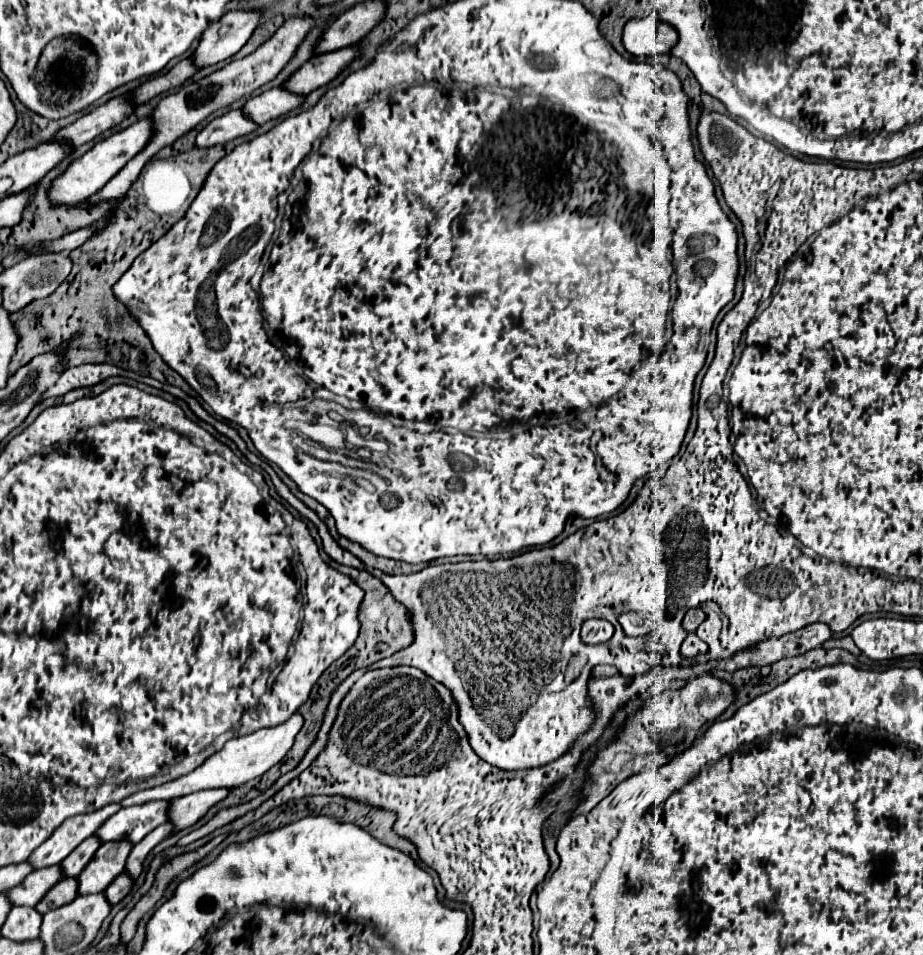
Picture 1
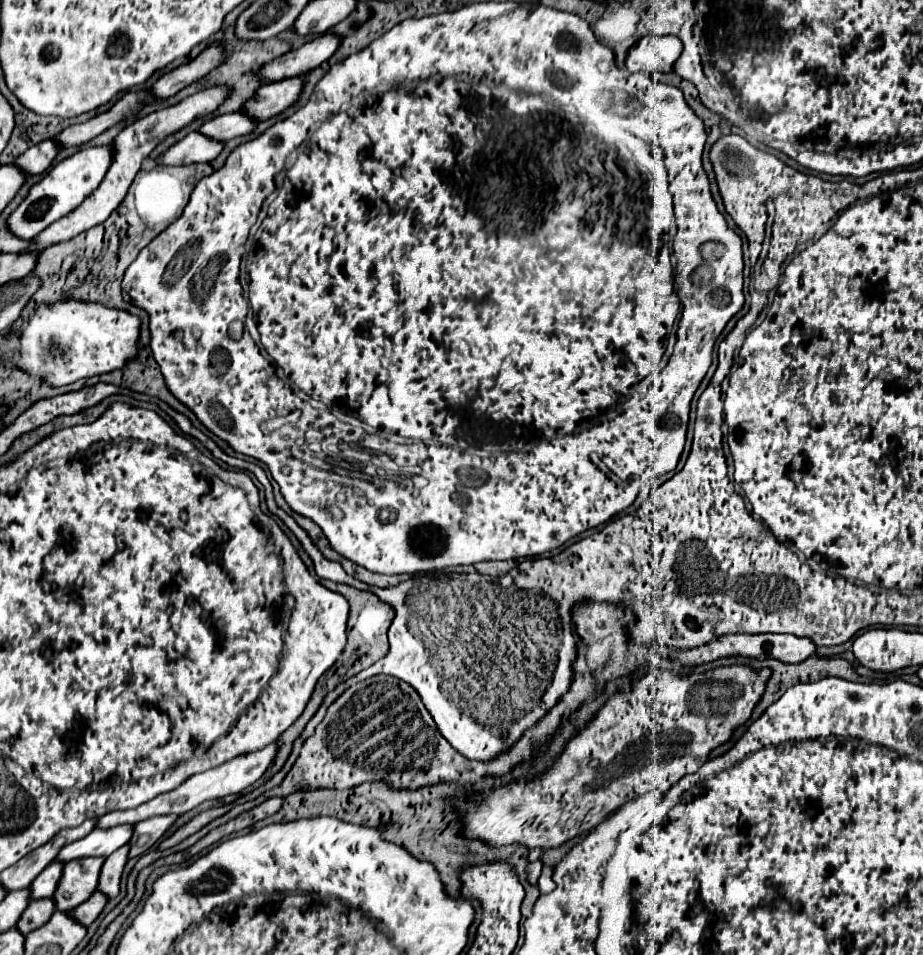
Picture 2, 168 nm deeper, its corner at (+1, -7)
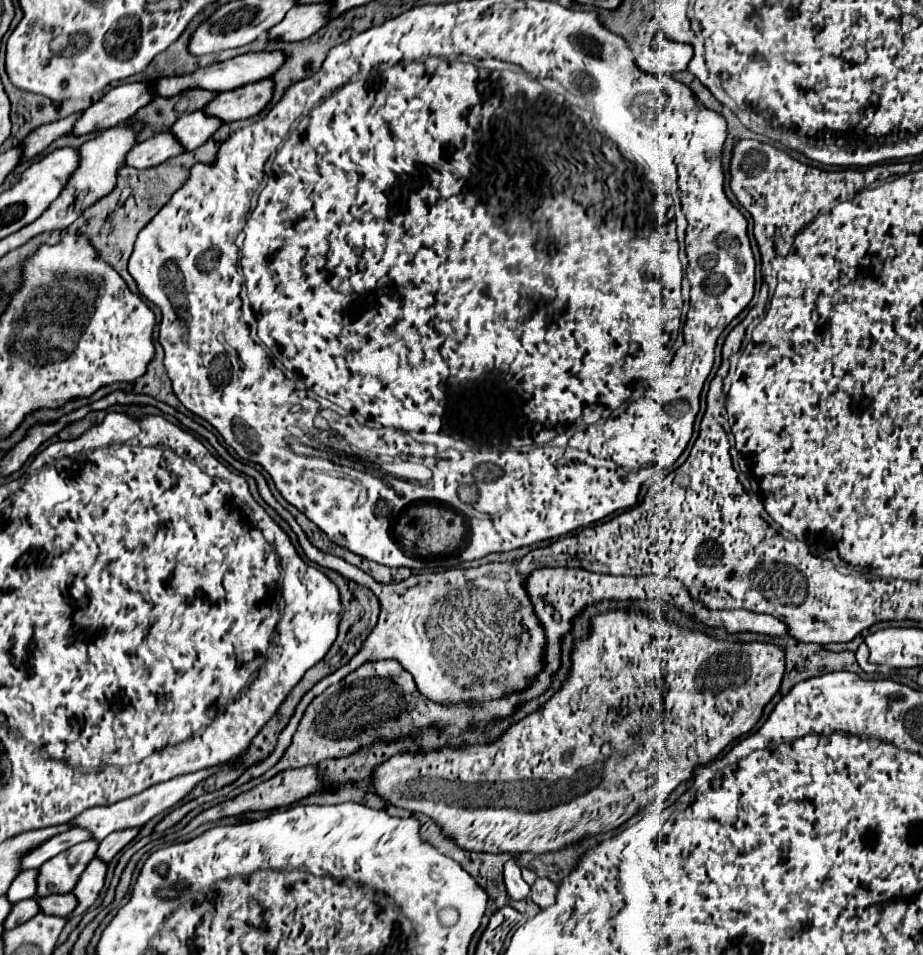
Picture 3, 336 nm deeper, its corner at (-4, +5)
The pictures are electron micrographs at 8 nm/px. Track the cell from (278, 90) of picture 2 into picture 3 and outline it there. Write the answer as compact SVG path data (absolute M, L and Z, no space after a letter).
M269 77L237 87L233 91L219 93L217 99L213 99L209 107L205 107L205 113L215 115L225 123L249 119L259 115L269 105L271 97L273 97L273 79Z

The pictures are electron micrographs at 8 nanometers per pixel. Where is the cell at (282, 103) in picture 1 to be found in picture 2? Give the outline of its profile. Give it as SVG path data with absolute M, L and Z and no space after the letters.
M228 113L228 115L218 115L214 119L208 119L198 131L202 135L208 135L210 139L220 139L230 141L240 135L248 135L256 127L254 119L248 119L244 113Z

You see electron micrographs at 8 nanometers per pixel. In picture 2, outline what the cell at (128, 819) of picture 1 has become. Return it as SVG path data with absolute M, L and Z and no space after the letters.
M118 825L106 831L94 829L84 839L78 839L76 843L62 847L54 863L66 863L72 859L82 859L82 857L108 857L118 847L126 845L130 837L132 837L132 825Z

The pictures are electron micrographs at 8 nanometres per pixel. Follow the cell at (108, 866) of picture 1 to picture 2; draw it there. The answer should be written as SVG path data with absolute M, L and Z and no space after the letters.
M84 857L84 859L68 861L64 865L62 877L52 895L52 899L56 903L56 911L74 909L96 891L102 863L104 863L104 859L100 859L100 857Z

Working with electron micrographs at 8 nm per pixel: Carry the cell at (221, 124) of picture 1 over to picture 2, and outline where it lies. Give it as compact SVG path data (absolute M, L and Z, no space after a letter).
M188 133L182 141L176 141L168 151L156 157L156 165L192 165L208 163L222 151L220 141L212 141L200 133Z

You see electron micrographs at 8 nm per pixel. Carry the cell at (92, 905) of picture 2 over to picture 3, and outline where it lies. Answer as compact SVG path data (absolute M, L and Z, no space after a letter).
M73 893L69 895L49 895L45 899L37 899L41 903L41 911L47 915L69 915L77 907L77 897Z

